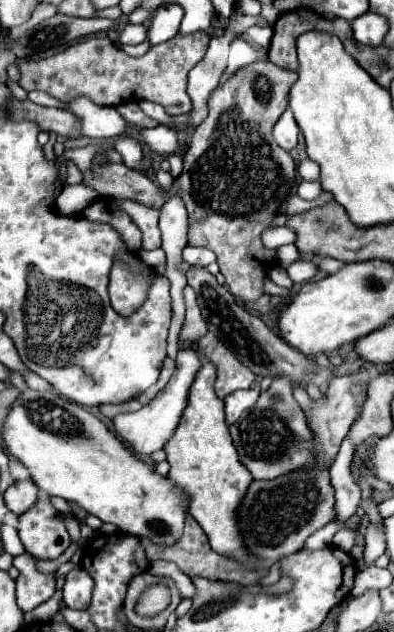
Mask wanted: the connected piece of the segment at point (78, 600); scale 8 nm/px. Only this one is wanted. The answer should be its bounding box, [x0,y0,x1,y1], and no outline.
[64,566,94,610]

